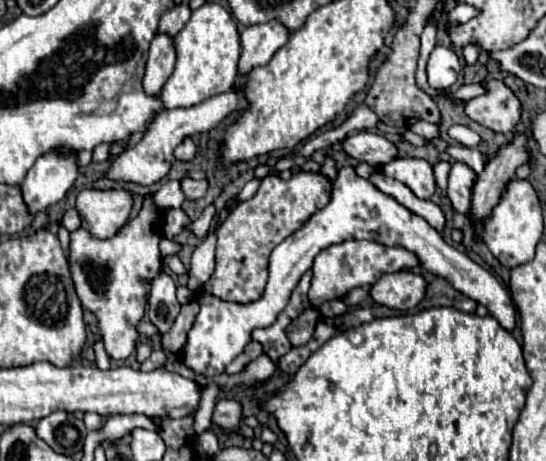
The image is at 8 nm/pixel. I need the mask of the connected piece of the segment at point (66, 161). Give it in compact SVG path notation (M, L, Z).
M49 152L41 156L21 184L21 194L27 210L35 214L65 198L67 190L77 178L77 172L79 168L75 164L75 154Z

